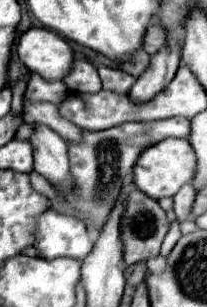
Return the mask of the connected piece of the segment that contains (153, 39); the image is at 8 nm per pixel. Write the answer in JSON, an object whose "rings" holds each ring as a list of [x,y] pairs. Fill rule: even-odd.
{"rings":[[[157,25],[147,27],[145,39],[143,39],[143,49],[145,49],[149,55],[153,55],[153,53],[157,53],[163,45],[165,45],[165,31],[163,31],[161,27],[157,27]]]}

